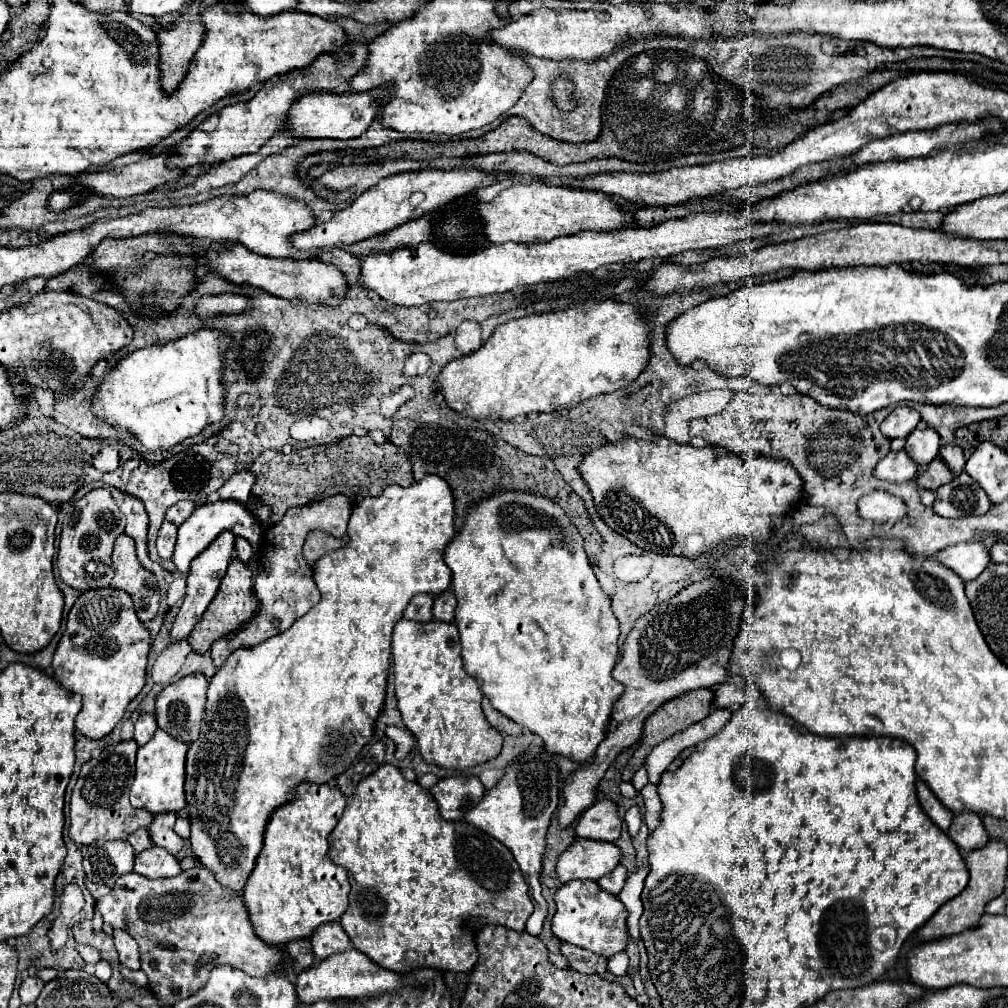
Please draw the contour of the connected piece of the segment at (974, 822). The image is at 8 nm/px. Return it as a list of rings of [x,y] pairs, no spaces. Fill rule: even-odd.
[[[960,812],[954,816],[954,824],[948,830],[948,836],[958,844],[962,852],[982,848],[990,838],[984,830],[982,818],[976,812]]]

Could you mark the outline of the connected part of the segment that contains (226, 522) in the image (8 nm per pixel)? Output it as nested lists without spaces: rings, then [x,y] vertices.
[[[216,500],[216,502],[208,502],[208,504],[202,504],[198,506],[188,520],[184,520],[180,526],[178,526],[178,542],[176,542],[176,550],[174,550],[174,564],[180,572],[188,572],[190,568],[190,562],[202,552],[206,550],[220,532],[224,530],[232,530],[236,536],[242,536],[246,538],[252,546],[258,546],[260,544],[260,538],[262,538],[262,528],[260,524],[256,522],[256,518],[248,512],[248,508],[236,500]]]

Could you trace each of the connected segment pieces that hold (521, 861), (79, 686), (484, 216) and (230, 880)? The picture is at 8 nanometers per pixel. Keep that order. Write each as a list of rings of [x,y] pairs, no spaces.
[[[526,750],[520,754],[508,768],[506,774],[498,780],[498,784],[484,792],[484,798],[466,814],[466,820],[504,846],[508,846],[518,862],[524,880],[530,886],[530,896],[534,902],[534,912],[526,922],[526,932],[538,936],[542,932],[542,922],[548,912],[548,904],[542,898],[540,888],[540,868],[542,856],[546,852],[546,830],[552,820],[552,812],[558,806],[558,758],[550,752],[542,750]]]
[[[94,588],[82,592],[74,602],[66,632],[54,652],[54,678],[72,692],[80,692],[84,708],[76,716],[76,728],[92,738],[108,736],[122,720],[130,700],[138,696],[146,682],[146,658],[150,652],[150,632],[138,620],[130,594],[116,588]]]
[[[542,180],[532,184],[512,184],[504,188],[492,202],[476,204],[478,216],[484,222],[484,234],[490,242],[550,242],[558,236],[572,236],[582,230],[604,230],[626,228],[634,224],[632,216],[622,216],[616,204],[606,196],[592,190],[574,190],[566,186],[552,186]]]
[[[434,474],[424,476],[420,482],[414,482],[408,488],[402,488],[402,486],[396,486],[396,484],[388,486],[380,496],[366,498],[360,504],[356,504],[352,508],[350,522],[348,522],[348,542],[340,550],[326,552],[314,564],[314,582],[316,582],[316,586],[320,590],[320,602],[310,612],[306,612],[302,618],[298,618],[286,632],[276,634],[274,638],[268,638],[266,642],[256,644],[252,648],[234,650],[228,656],[226,664],[210,680],[210,686],[208,686],[208,692],[206,692],[204,726],[200,730],[198,740],[194,740],[190,744],[188,754],[186,754],[186,784],[184,784],[184,790],[186,790],[186,816],[188,816],[190,828],[192,828],[192,834],[190,834],[192,852],[204,864],[204,868],[208,868],[214,874],[214,878],[218,880],[220,886],[230,888],[236,894],[242,894],[242,888],[244,888],[248,876],[252,874],[256,858],[258,858],[258,854],[262,850],[264,830],[266,830],[266,824],[268,824],[272,812],[296,798],[294,788],[298,784],[302,784],[302,782],[328,784],[330,780],[334,780],[336,776],[346,772],[348,766],[358,756],[358,752],[372,740],[374,722],[376,722],[378,714],[382,712],[384,700],[386,700],[388,668],[390,668],[390,656],[392,656],[390,640],[392,640],[394,624],[402,618],[404,608],[406,608],[406,604],[408,604],[408,600],[412,596],[416,596],[420,592],[438,596],[440,592],[444,592],[450,586],[452,572],[444,564],[442,554],[444,554],[444,548],[446,548],[448,540],[452,540],[454,534],[456,534],[456,530],[454,530],[454,508],[452,506],[454,506],[454,502],[452,502],[450,486],[440,476],[434,476]]]

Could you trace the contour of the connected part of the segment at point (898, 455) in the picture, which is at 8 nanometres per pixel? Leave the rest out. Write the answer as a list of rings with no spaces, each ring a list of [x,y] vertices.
[[[906,450],[890,452],[874,468],[874,476],[888,482],[906,482],[918,474],[918,464],[906,454]]]

